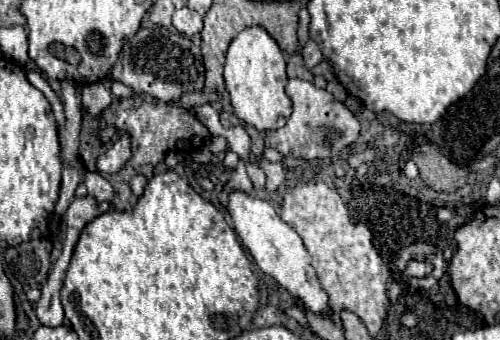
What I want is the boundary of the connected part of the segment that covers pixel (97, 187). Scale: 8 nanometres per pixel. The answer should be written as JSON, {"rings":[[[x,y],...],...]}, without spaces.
{"rings":[[[84,171],[84,184],[87,187],[88,194],[99,202],[110,202],[114,197],[112,185],[98,172]]]}

